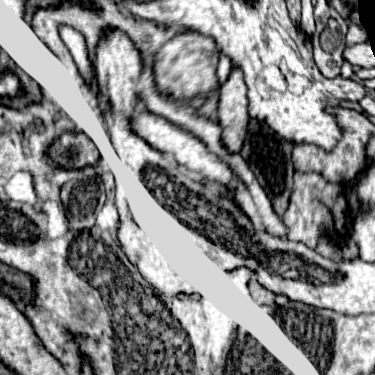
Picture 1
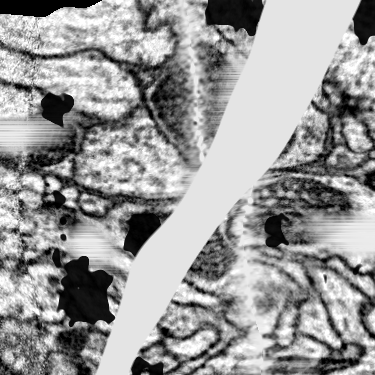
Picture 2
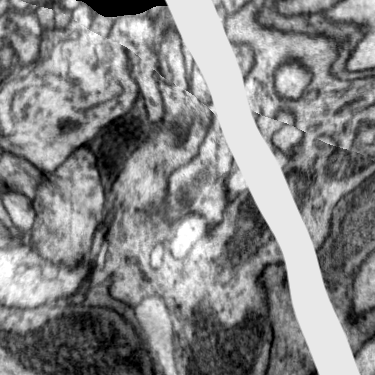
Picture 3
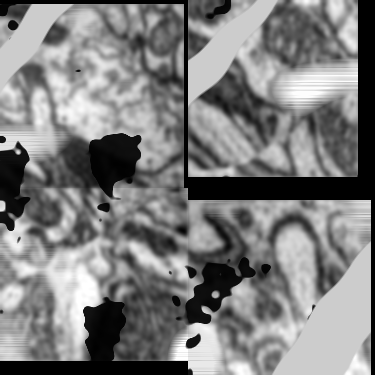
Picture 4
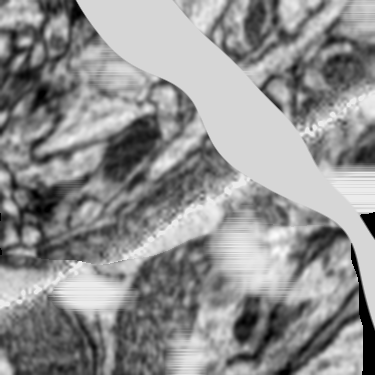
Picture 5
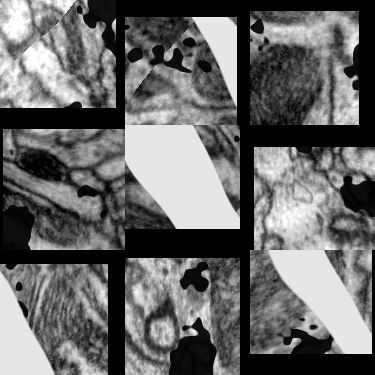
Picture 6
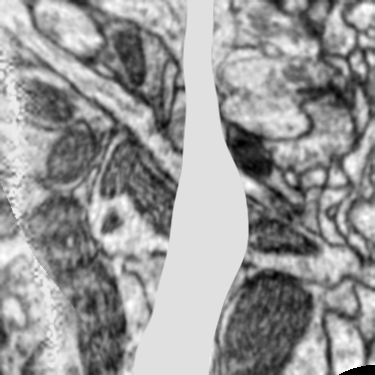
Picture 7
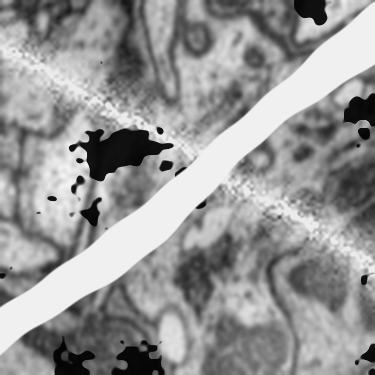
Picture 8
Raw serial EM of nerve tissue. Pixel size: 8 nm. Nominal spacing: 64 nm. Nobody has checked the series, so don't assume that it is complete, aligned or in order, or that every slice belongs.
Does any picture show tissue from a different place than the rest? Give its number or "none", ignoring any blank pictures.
2

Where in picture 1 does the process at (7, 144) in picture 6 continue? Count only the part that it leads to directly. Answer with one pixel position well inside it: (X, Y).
(235, 108)

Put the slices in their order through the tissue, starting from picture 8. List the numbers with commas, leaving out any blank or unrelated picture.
8, 3, 4, 1, 5, 7, 6

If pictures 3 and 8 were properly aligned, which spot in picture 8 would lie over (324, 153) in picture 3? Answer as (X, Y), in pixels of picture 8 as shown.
(337, 176)

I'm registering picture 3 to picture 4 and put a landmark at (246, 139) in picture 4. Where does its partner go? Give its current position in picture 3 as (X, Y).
(357, 278)

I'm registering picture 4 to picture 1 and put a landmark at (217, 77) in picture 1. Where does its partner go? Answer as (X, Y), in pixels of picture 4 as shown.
(26, 103)

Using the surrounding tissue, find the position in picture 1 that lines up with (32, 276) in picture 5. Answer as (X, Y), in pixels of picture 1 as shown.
(313, 292)

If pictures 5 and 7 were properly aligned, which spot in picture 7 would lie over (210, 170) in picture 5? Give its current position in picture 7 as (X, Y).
(128, 164)

